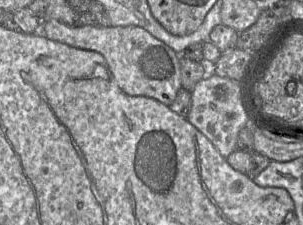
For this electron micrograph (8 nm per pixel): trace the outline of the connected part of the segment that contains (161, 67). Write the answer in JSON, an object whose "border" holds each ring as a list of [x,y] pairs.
{"border":[[[43,20],[40,33],[52,41],[102,54],[116,83],[129,96],[153,98],[169,107],[182,88],[179,54],[139,26],[69,26]]]}

